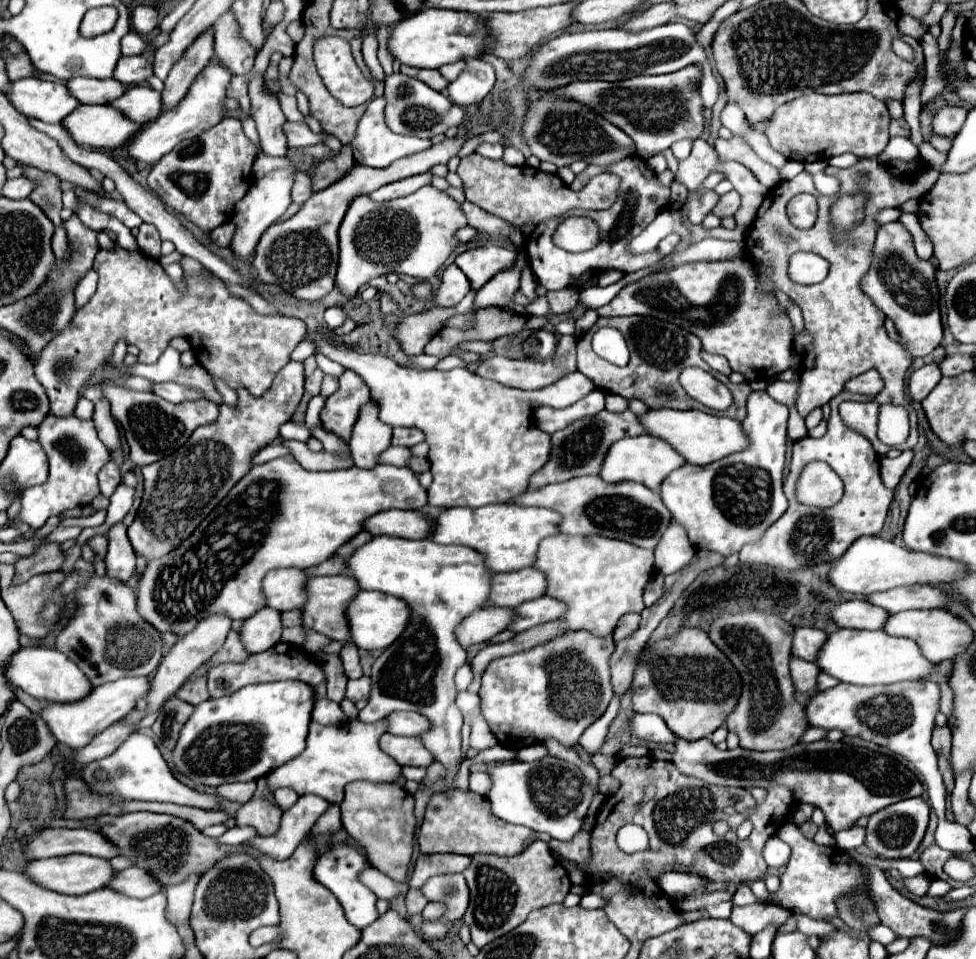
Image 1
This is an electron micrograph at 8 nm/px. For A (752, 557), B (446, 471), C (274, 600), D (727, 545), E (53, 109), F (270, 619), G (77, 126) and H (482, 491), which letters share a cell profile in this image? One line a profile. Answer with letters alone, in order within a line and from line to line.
A
B H
C
D
E
F
G

